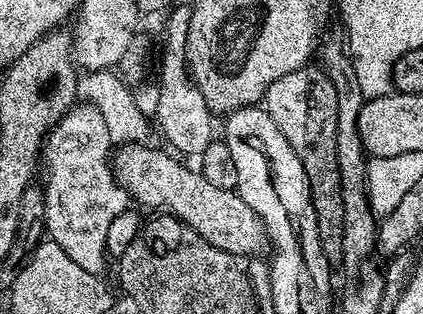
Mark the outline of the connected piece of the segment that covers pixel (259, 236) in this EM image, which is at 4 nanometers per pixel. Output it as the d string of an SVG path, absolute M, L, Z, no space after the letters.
M125 143L122 144L114 152L111 160L111 167L115 170L115 180L127 190L128 196L132 200L135 199L139 203L144 203L147 207L160 207L160 212L168 215L174 215L176 219L180 219L185 225L189 225L201 237L205 237L205 241L209 241L209 245L217 245L217 249L221 249L225 253L236 257L244 257L243 255L259 255L262 251L268 250L267 230L262 221L257 217L257 213L253 213L253 209L249 209L249 205L245 205L245 201L241 201L238 191L219 189L208 182L199 169L194 166L186 167L182 163L182 158L176 157L174 154L166 155L163 151L151 147L147 143Z

